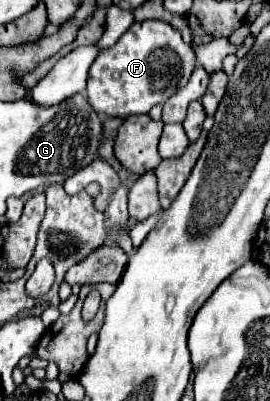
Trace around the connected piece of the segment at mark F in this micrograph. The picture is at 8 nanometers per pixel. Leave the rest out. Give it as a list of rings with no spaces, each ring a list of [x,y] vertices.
[[[160,20],[134,22],[122,38],[108,50],[102,50],[88,74],[88,102],[104,116],[128,118],[148,114],[152,106],[164,104],[176,90],[186,86],[196,66],[196,54],[184,44],[178,30]]]

